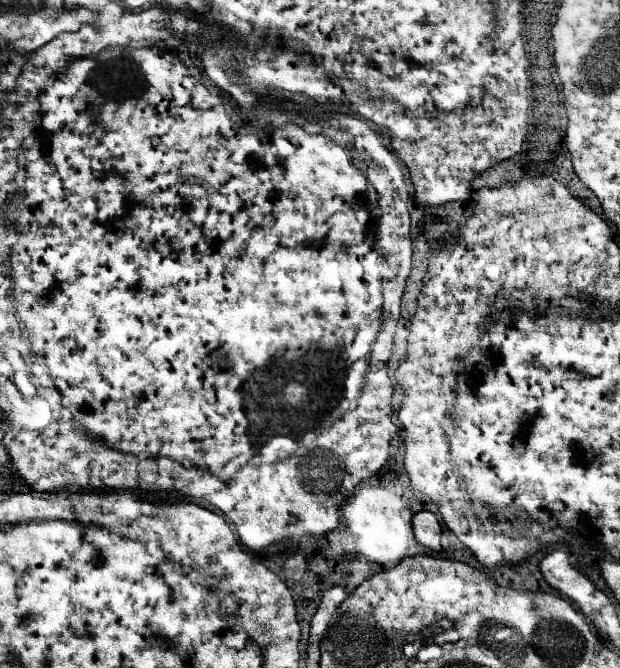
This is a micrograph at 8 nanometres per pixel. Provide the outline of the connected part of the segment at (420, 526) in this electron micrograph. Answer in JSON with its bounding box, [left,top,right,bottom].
[412,512,442,552]

